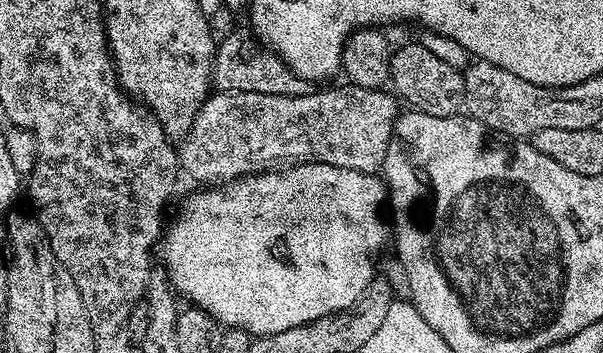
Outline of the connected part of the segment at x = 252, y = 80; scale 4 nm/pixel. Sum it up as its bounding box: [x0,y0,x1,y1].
[212,33,309,95]

